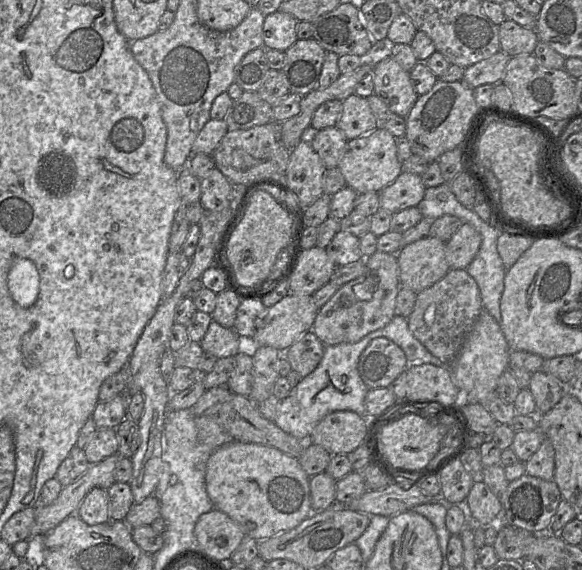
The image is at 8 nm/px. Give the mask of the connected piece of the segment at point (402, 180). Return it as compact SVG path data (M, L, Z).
M401 172L394 182L378 193L380 208L396 213L417 206L423 199L425 190L421 175Z

